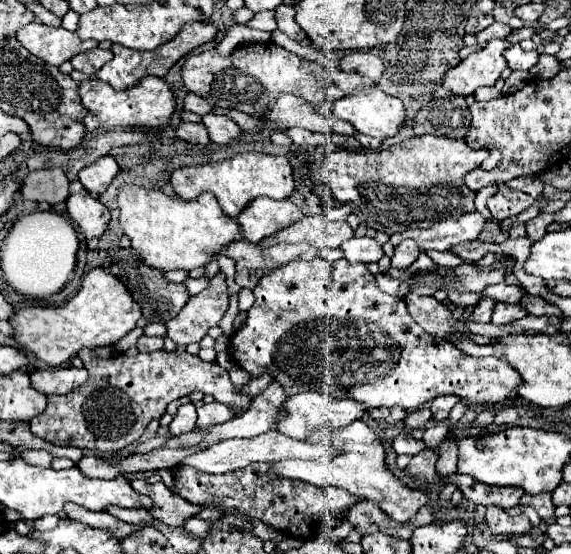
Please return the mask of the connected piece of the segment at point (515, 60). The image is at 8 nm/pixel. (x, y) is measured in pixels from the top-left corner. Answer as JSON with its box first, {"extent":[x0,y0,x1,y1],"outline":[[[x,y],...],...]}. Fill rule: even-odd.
{"extent":[505,45,539,71],"outline":[[[513,45],[513,47],[505,49],[505,59],[511,69],[525,69],[527,71],[537,63],[539,53],[537,51],[523,51],[521,45]]]}

